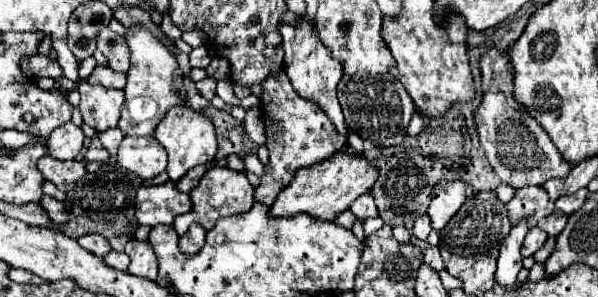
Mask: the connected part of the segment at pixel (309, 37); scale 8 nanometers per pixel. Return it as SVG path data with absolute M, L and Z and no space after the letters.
M304 16L296 22L296 26L278 26L278 32L282 34L282 48L284 48L284 64L286 64L286 74L294 86L294 90L320 104L320 108L326 112L326 116L334 122L338 132L346 134L348 126L342 116L342 108L336 98L336 86L342 78L342 64L336 58L330 58L328 46L322 46L322 40L318 38L318 28L316 24Z

